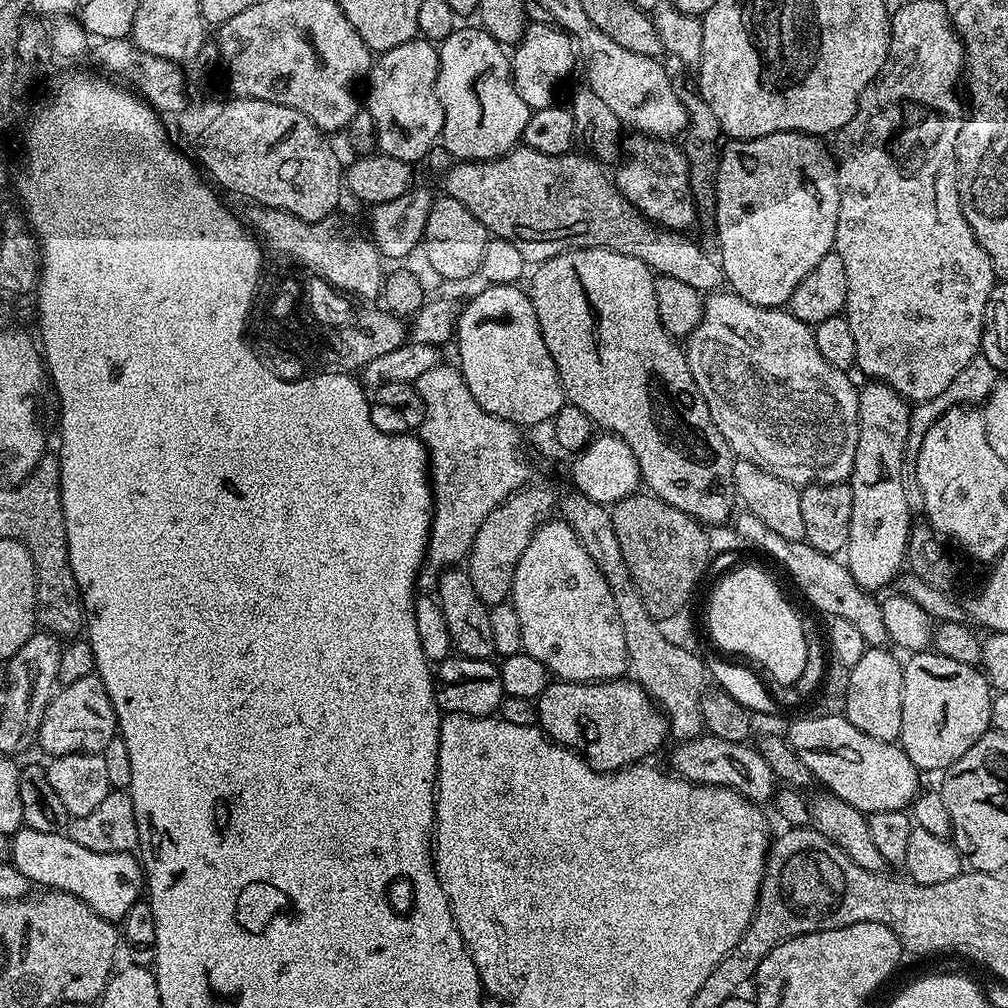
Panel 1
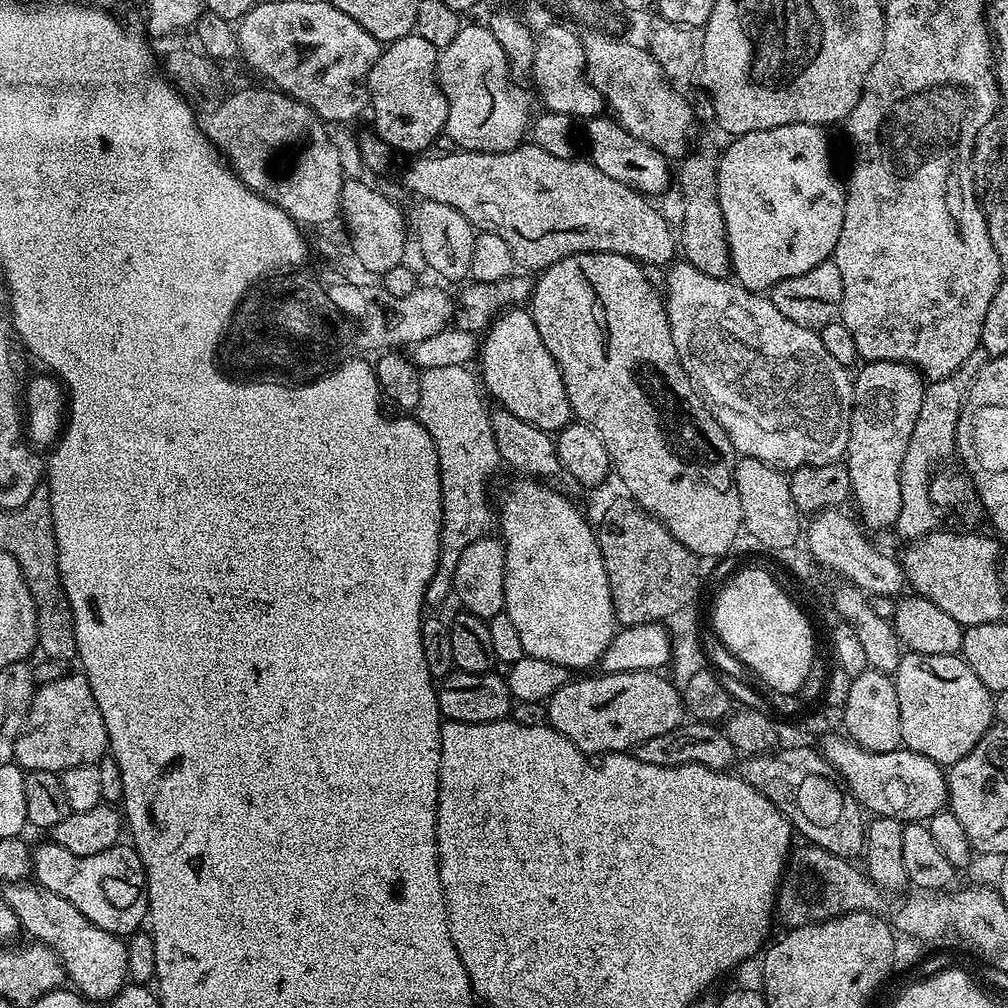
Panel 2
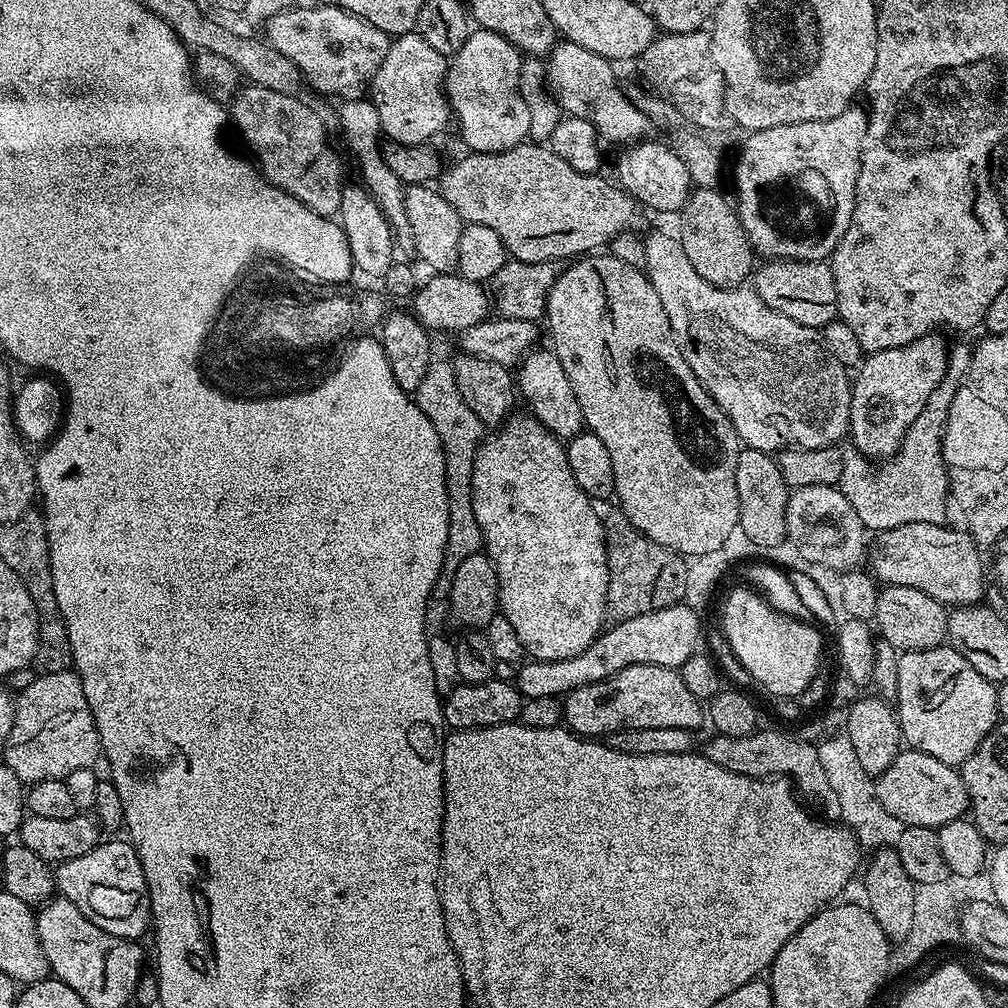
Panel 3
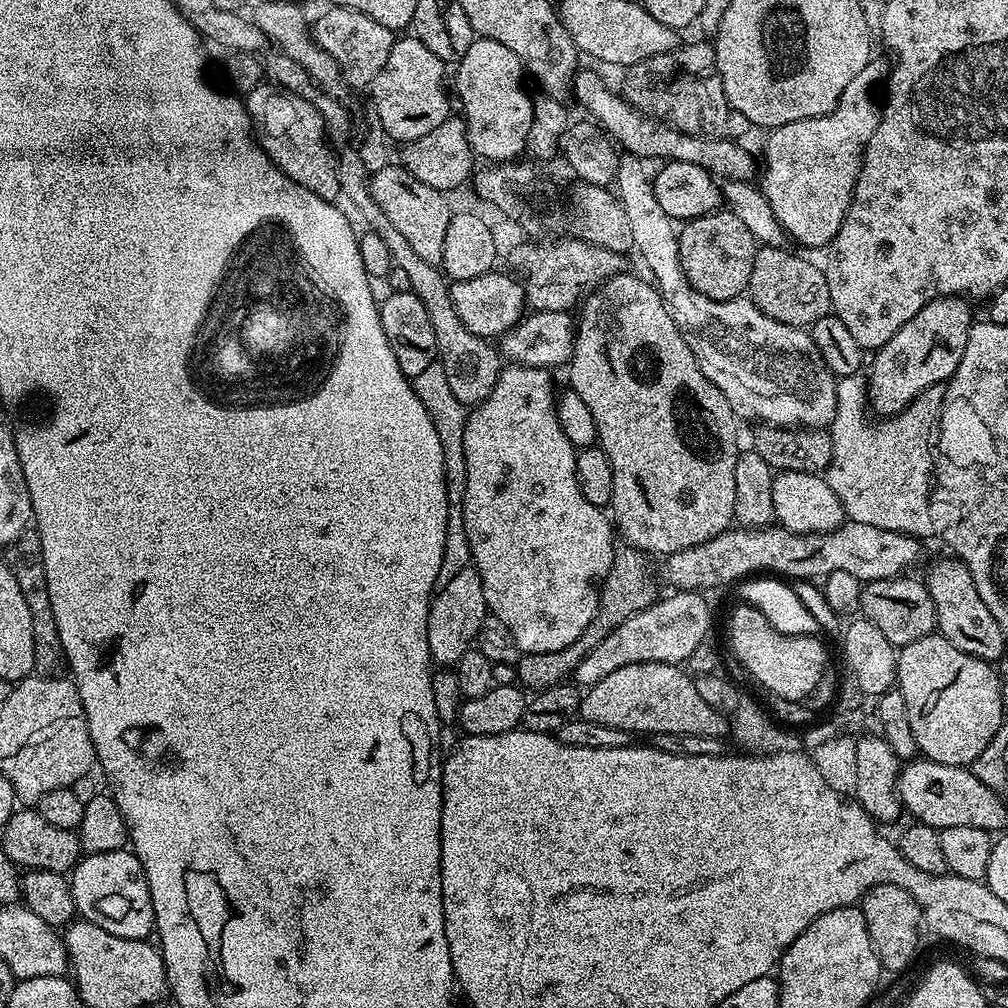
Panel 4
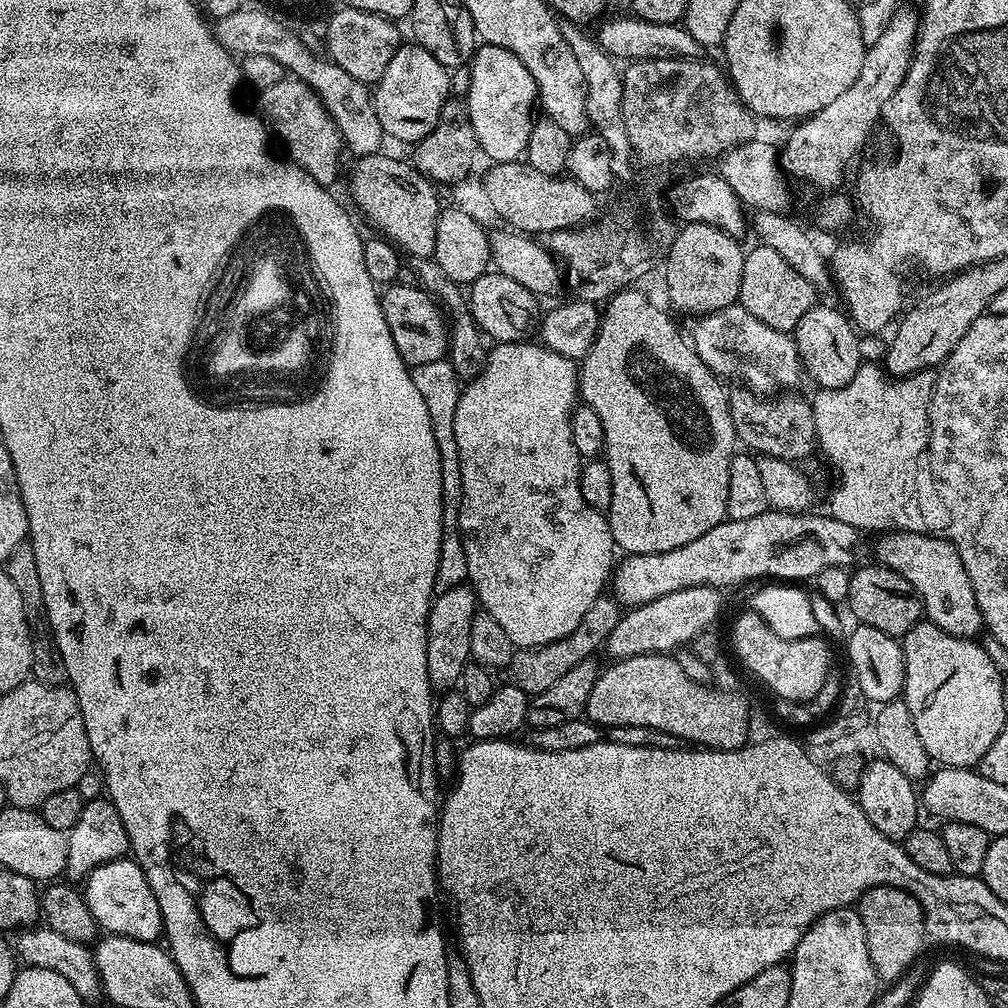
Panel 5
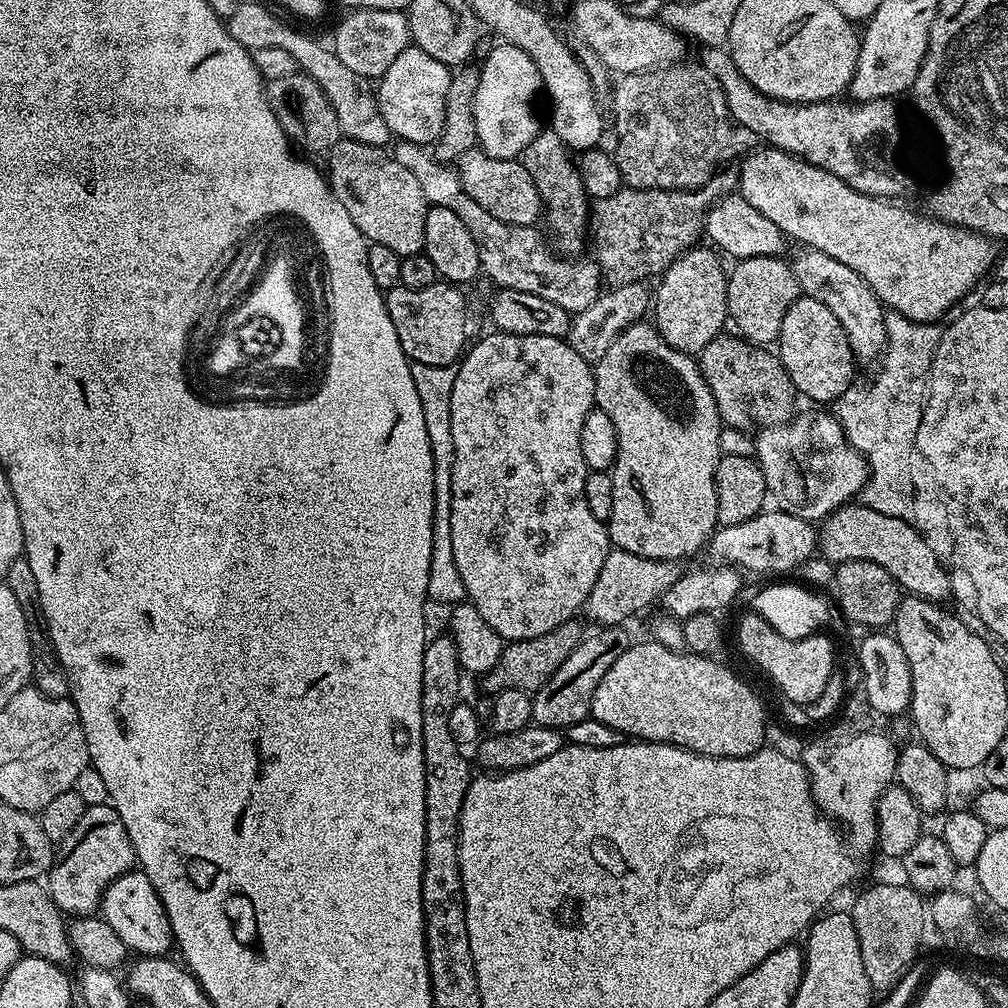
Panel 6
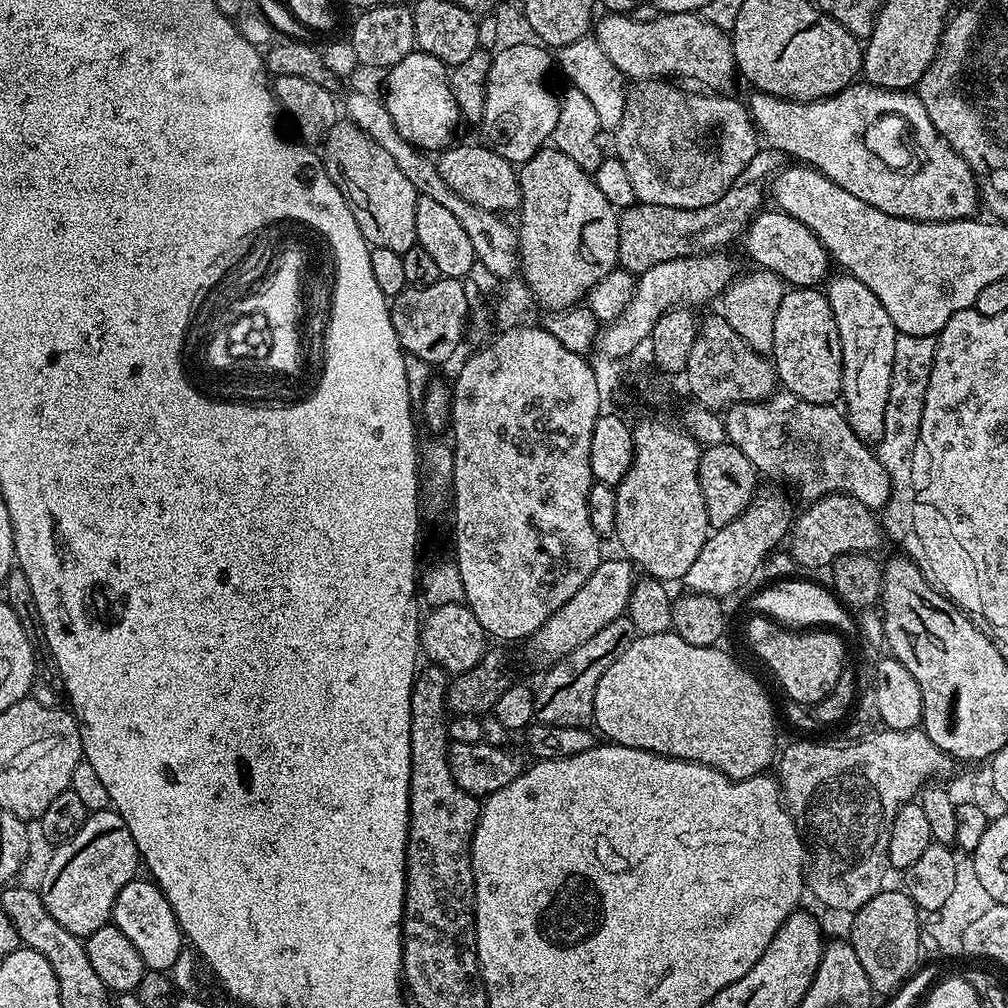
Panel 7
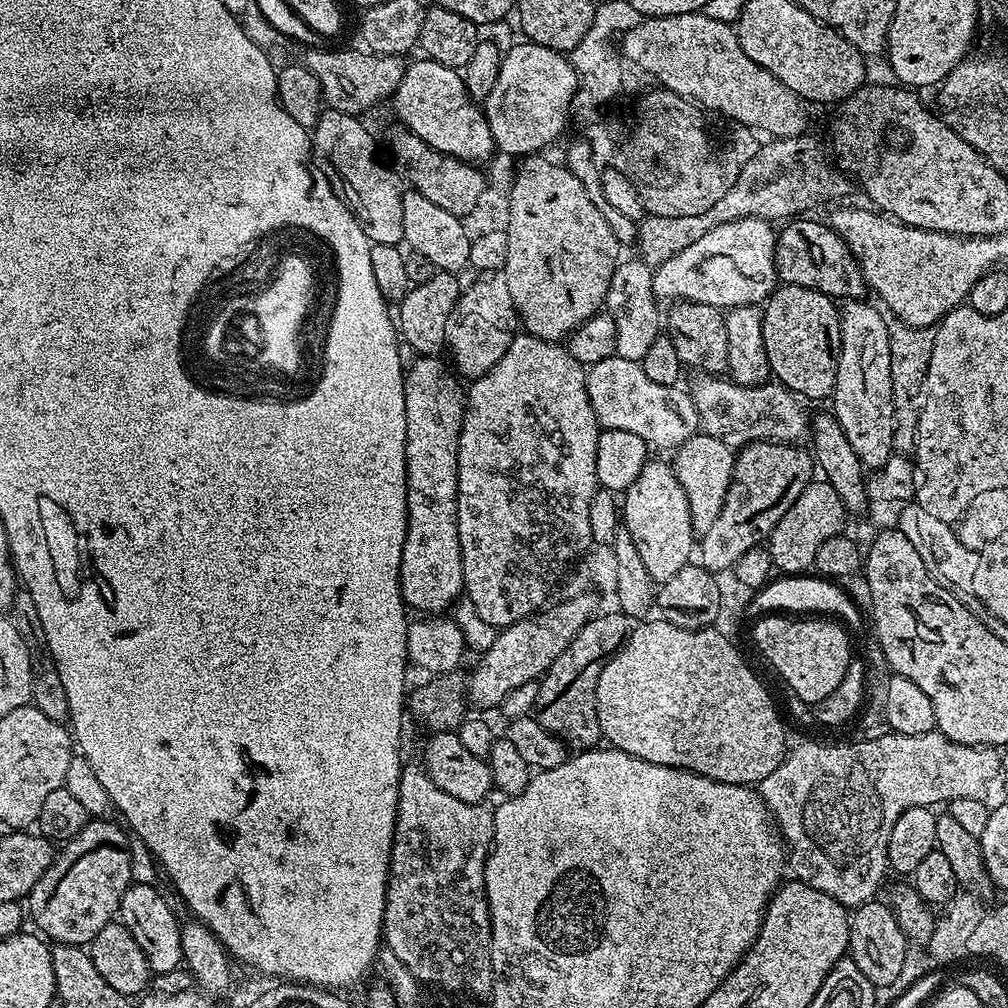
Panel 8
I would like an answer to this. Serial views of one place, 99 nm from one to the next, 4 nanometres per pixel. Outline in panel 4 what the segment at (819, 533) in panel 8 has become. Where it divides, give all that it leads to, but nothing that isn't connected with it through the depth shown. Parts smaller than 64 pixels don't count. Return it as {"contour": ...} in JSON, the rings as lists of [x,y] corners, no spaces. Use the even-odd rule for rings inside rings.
{"contour":[[[955,558],[940,560],[929,570],[926,583],[934,602],[939,635],[945,636],[951,644],[958,646],[958,650],[966,654],[977,656],[980,660],[996,662],[1004,652],[1006,637],[1002,634],[1002,626],[994,622],[994,614],[990,614],[986,602],[982,602],[978,586],[974,586],[974,578],[968,567]]]}

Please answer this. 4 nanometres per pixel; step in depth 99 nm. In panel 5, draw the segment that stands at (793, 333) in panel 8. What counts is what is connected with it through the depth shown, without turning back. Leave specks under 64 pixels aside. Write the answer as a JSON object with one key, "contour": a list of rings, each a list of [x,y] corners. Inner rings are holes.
{"contour":[[[824,302],[802,314],[802,322],[794,329],[796,348],[800,352],[800,361],[804,363],[805,373],[821,389],[840,388],[854,378],[862,363],[860,340],[857,329],[839,307],[831,308]]]}

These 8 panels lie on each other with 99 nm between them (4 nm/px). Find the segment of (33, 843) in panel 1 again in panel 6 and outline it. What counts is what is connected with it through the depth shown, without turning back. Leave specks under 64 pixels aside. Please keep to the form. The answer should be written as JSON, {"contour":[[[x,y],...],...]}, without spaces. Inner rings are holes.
{"contour":[[[133,870],[122,874],[104,892],[102,919],[111,926],[114,934],[122,938],[129,953],[141,956],[168,956],[174,948],[170,918],[146,874]]]}

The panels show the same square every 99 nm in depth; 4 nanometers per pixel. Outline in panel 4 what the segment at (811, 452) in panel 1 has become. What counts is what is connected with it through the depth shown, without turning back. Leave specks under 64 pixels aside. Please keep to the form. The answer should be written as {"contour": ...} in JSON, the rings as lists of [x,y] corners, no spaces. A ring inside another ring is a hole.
{"contour":[[[621,155],[614,181],[614,192],[622,210],[626,210],[630,231],[634,233],[632,247],[637,253],[640,251],[640,256],[648,267],[647,275],[660,291],[664,304],[670,310],[670,318],[674,318],[674,326],[678,326],[678,334],[686,338],[686,346],[690,346],[702,374],[706,374],[706,378],[710,378],[710,382],[714,382],[714,386],[718,386],[722,395],[732,403],[737,417],[744,419],[745,416],[748,420],[760,420],[756,422],[761,425],[803,426],[809,430],[827,429],[835,414],[837,377],[833,376],[826,366],[818,346],[814,346],[811,335],[805,329],[795,328],[764,316],[762,310],[758,310],[758,306],[752,303],[751,299],[715,300],[706,298],[706,294],[690,286],[680,265],[680,241],[674,221],[666,214],[666,210],[662,210],[662,206],[658,206],[650,172],[648,176],[644,167],[646,164],[641,157]]]}

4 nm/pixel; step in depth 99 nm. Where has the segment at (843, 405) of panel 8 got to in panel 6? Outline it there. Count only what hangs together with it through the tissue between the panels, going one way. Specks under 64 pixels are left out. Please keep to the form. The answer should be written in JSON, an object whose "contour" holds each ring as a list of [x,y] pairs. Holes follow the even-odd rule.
{"contour":[[[801,247],[796,257],[791,257],[790,263],[794,270],[794,278],[798,278],[801,293],[826,306],[838,322],[842,322],[842,330],[846,330],[846,338],[850,342],[850,350],[857,361],[872,360],[884,351],[886,342],[886,326],[884,317],[886,309],[880,299],[868,289],[868,284],[850,266],[830,258],[830,254],[822,254],[813,248]]]}

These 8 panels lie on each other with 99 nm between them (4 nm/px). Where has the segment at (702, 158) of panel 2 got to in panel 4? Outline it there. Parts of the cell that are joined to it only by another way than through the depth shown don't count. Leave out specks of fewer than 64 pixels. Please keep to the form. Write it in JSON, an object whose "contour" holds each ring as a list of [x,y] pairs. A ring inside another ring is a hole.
{"contour":[[[717,210],[687,221],[679,229],[678,239],[680,265],[694,290],[715,300],[734,300],[745,295],[758,245],[750,230],[732,212]]]}

